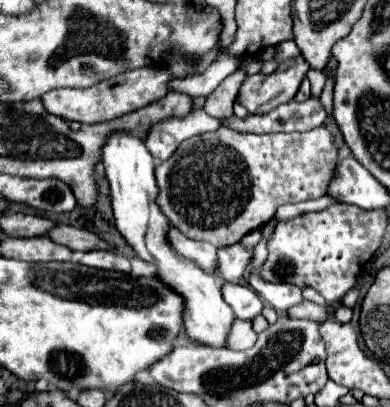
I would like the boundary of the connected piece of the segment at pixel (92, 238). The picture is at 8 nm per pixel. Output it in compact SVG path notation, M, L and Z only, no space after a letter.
M56 224L56 228L52 228L52 232L48 232L48 238L56 244L62 244L62 246L68 246L70 250L82 250L82 252L88 252L88 250L94 250L96 246L98 248L104 248L108 250L110 246L106 242L102 242L96 234L84 230L84 228L76 228L76 226L68 226L68 224Z

